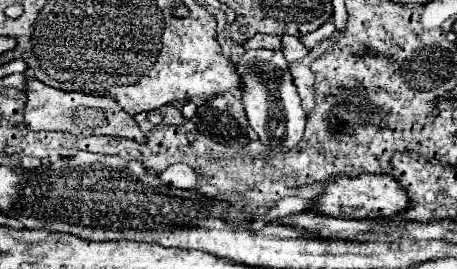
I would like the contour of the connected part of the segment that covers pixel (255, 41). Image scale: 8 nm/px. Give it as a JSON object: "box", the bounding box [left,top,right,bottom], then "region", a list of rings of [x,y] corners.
{"box":[244,34,282,50],"region":[[[256,34],[254,38],[250,38],[246,44],[244,44],[246,50],[252,50],[252,48],[272,48],[272,50],[280,50],[282,44],[280,44],[280,36],[270,36],[270,34]]]}

